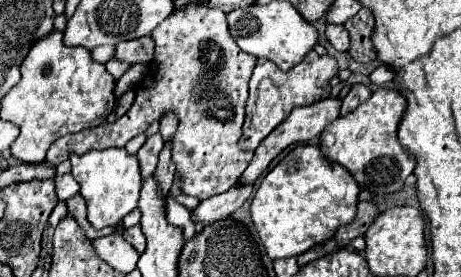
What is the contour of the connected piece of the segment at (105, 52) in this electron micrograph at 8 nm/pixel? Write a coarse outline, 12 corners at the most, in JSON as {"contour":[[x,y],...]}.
{"contour":[[97,47],[91,51],[95,61],[107,63],[115,57],[115,47]]}

